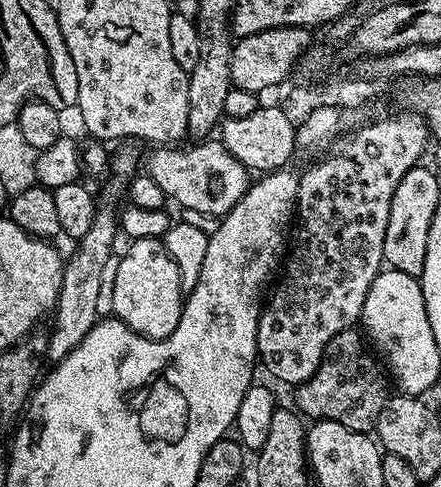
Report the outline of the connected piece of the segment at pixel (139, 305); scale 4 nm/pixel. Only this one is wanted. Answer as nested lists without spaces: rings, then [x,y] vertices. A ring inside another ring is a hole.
[[[143,238],[132,241],[128,245],[130,248],[121,256],[121,261],[116,264],[111,272],[111,288],[113,293],[108,293],[107,300],[113,303],[112,315],[124,322],[128,328],[135,330],[135,334],[146,336],[152,340],[165,340],[179,326],[179,318],[183,307],[183,289],[180,280],[179,266],[176,265],[175,258],[171,256],[160,239],[152,240]]]

